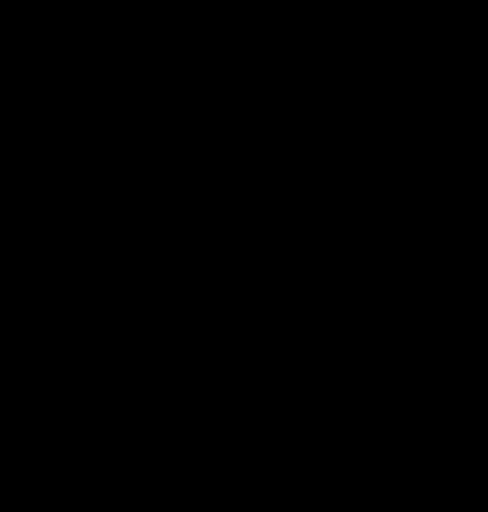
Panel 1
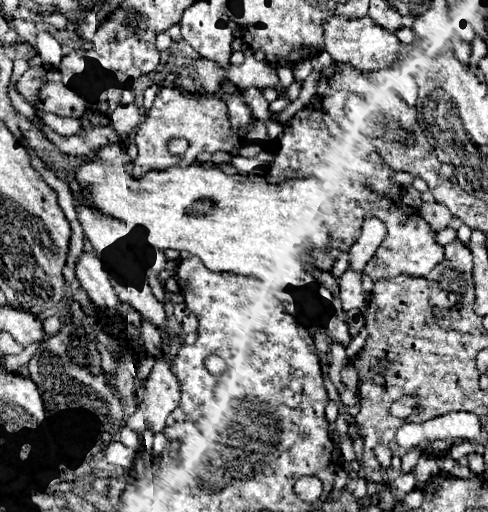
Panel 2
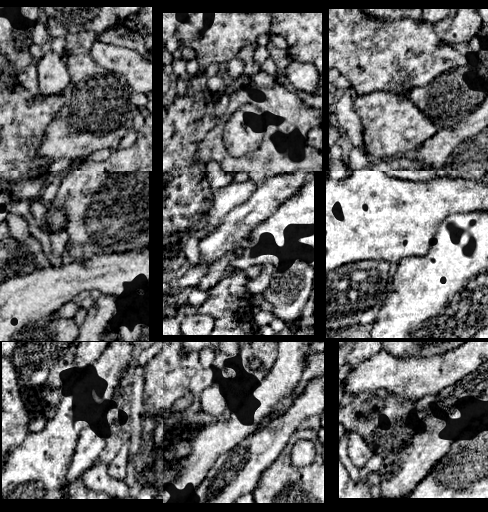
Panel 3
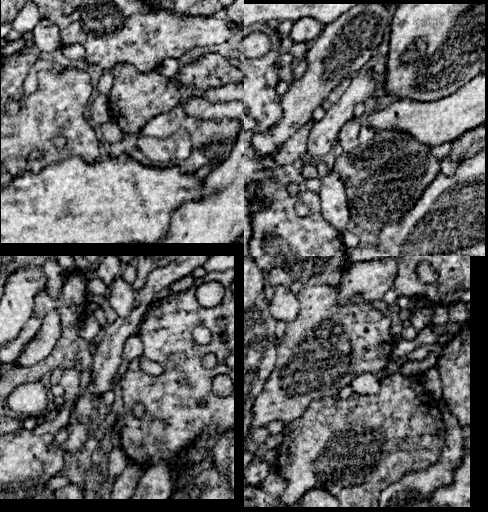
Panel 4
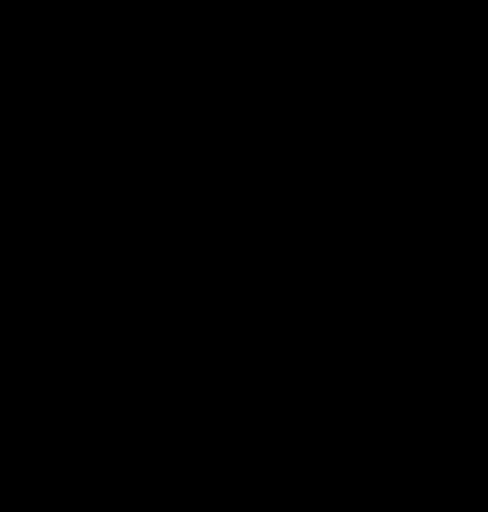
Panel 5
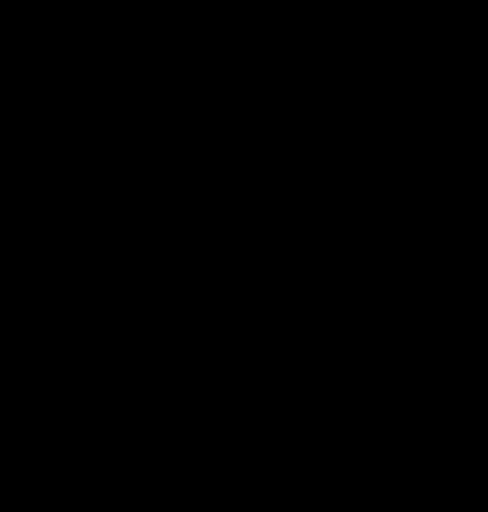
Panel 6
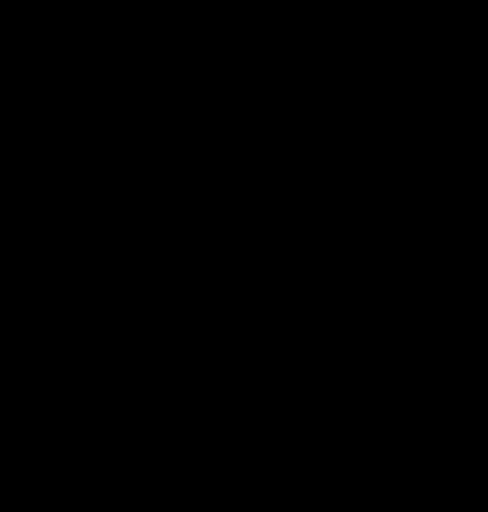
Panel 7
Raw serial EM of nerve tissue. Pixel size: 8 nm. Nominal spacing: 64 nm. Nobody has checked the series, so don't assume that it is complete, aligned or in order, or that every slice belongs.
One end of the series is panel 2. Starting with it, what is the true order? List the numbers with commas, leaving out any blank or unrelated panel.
2, 4, 3

